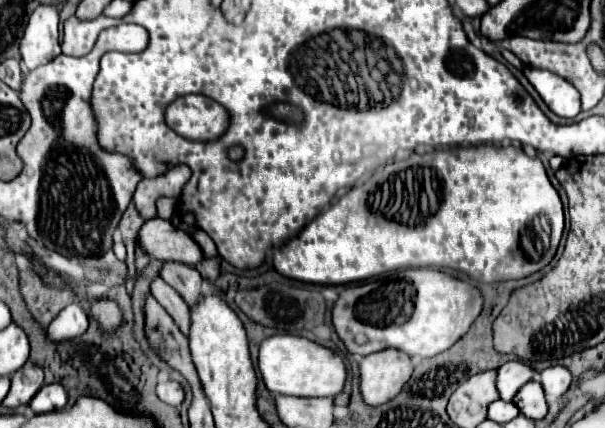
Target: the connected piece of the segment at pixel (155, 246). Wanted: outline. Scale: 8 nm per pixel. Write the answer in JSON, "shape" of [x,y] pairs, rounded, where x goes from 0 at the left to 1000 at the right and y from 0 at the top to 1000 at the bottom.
{"shape":[[[269,509],[243,514],[230,537],[226,565],[243,584],[243,593],[266,612],[289,607],[322,621],[339,603],[332,575],[322,570],[322,561],[306,537],[289,533],[279,514]]]}

